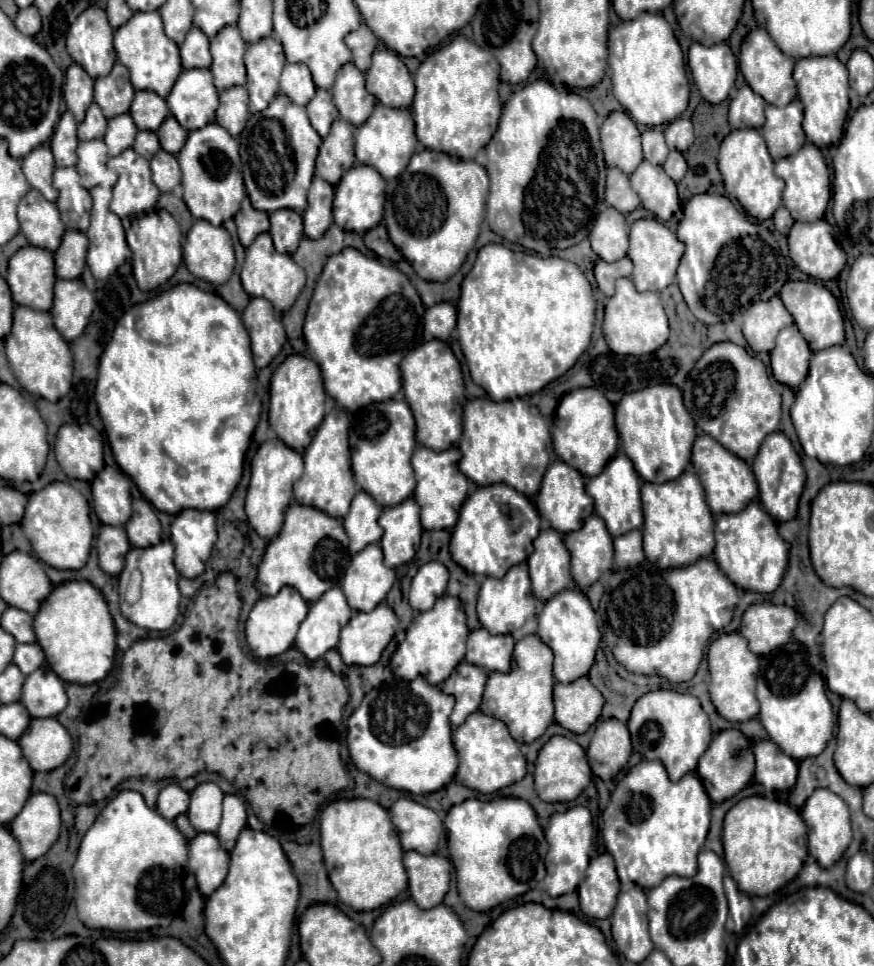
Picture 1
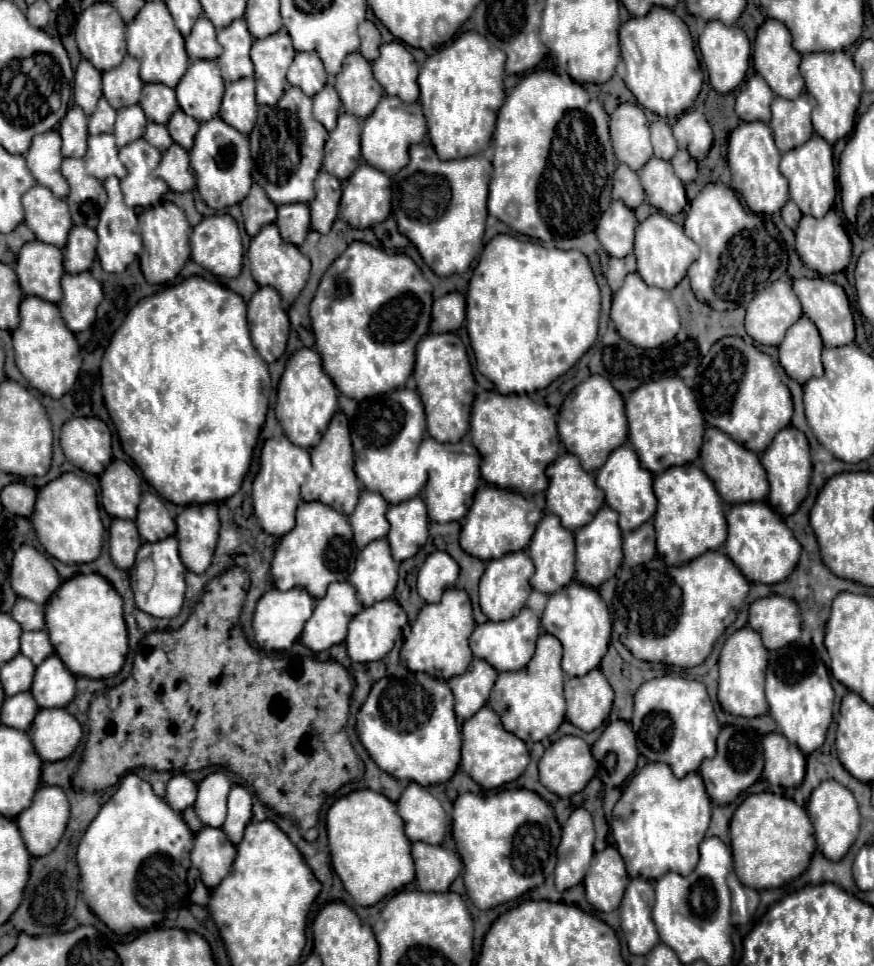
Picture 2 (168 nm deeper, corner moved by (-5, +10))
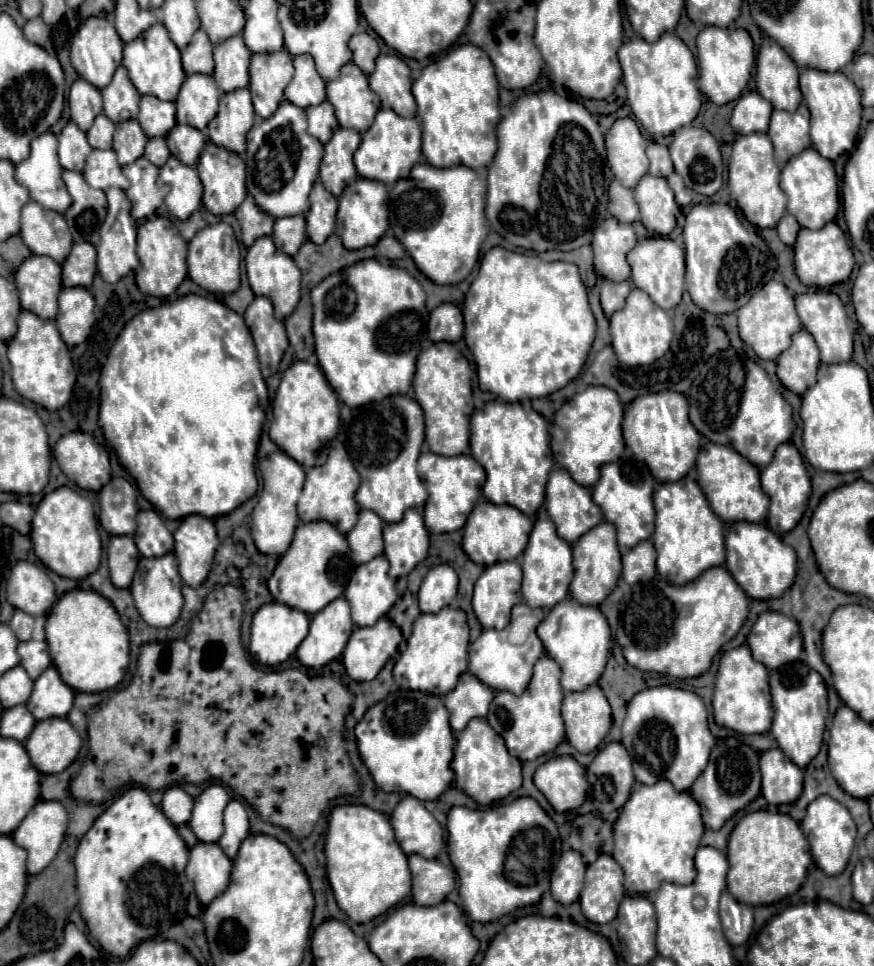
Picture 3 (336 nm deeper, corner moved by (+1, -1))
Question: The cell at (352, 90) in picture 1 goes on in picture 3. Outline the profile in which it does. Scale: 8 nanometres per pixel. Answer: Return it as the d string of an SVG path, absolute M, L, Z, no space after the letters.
M348 62L340 78L326 84L328 100L336 108L336 118L342 128L354 128L366 132L380 108L378 96L370 90L368 78L356 68L354 62Z

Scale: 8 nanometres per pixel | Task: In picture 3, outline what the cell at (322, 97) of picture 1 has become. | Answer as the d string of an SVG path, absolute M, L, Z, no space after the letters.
M328 100L318 106L306 108L306 116L308 116L308 134L318 138L320 142L328 142L332 132L338 128L334 108Z

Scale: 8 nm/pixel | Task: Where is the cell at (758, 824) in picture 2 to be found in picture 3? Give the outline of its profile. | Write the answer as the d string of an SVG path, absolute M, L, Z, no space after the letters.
M758 810L746 814L732 830L728 840L728 864L728 892L742 904L760 906L774 904L784 896L794 894L806 878L812 856L798 822L794 822L788 814Z

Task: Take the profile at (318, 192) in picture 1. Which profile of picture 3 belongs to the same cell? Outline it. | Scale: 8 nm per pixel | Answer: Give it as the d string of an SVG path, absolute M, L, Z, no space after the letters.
M316 182L310 192L310 210L306 212L306 232L314 244L322 244L334 232L336 208L338 200L320 182Z

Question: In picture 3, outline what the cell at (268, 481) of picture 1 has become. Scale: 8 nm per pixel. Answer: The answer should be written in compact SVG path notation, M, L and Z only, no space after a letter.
M282 450L266 456L264 460L260 460L258 464L260 472L262 472L262 494L260 500L252 512L252 538L256 548L262 554L270 554L270 556L282 556L294 536L294 530L298 526L298 514L296 514L296 502L300 498L302 486L304 486L304 468L292 460L288 454L284 454Z

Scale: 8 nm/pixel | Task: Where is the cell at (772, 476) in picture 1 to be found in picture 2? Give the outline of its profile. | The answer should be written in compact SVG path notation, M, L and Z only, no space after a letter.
M786 427L782 429L774 441L770 443L770 447L762 453L760 457L766 475L768 475L768 483L770 483L770 493L768 493L768 505L780 513L782 517L792 515L798 505L804 501L804 497L808 495L808 483L810 483L810 473L812 473L812 463L810 463L810 449L808 449L808 439L800 429L794 427Z

